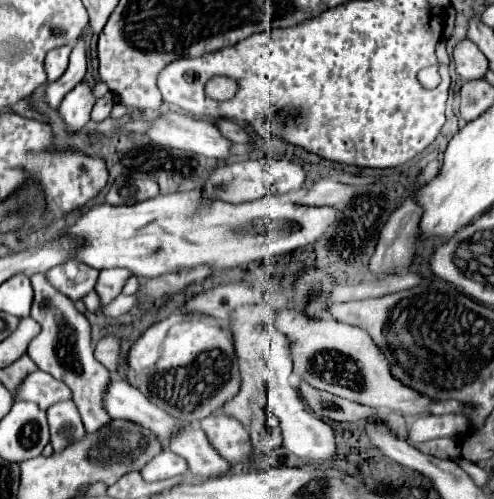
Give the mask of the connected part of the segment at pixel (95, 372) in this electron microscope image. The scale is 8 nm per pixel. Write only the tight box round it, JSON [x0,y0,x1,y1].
[27,274,111,434]

